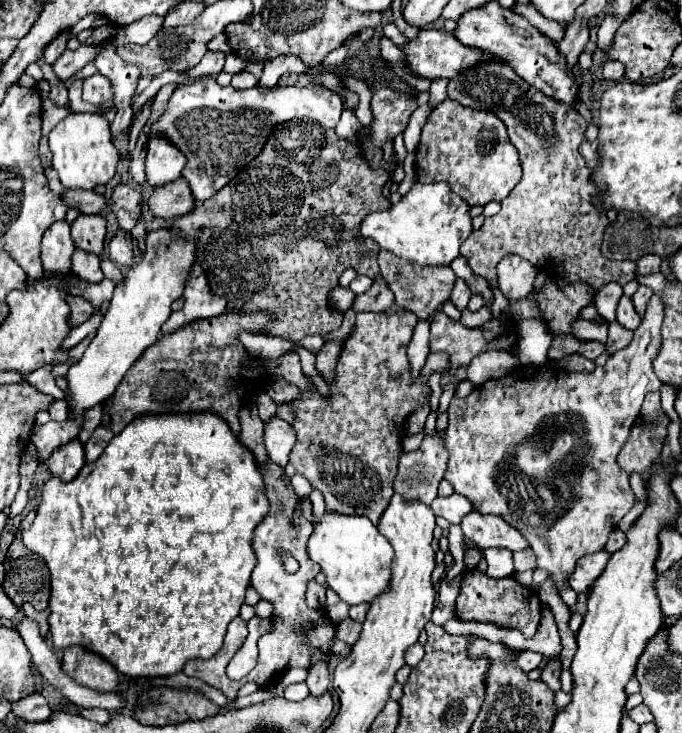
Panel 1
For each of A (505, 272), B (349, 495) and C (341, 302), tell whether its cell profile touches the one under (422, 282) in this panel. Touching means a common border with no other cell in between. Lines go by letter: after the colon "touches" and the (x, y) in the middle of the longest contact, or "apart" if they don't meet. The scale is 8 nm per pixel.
A: apart
B: touches (410, 311)
C: apart

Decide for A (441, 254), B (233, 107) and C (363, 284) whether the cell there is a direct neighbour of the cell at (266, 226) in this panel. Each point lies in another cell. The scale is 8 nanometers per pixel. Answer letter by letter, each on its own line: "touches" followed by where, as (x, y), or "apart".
A: touches (364, 218)
B: touches (258, 154)
C: touches (366, 275)

